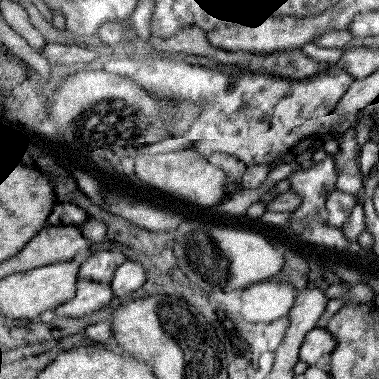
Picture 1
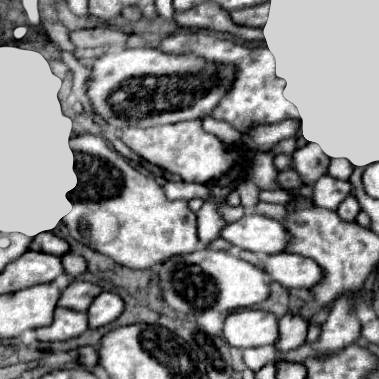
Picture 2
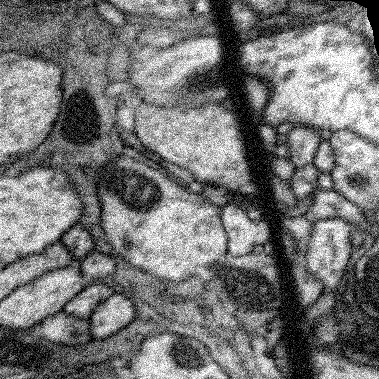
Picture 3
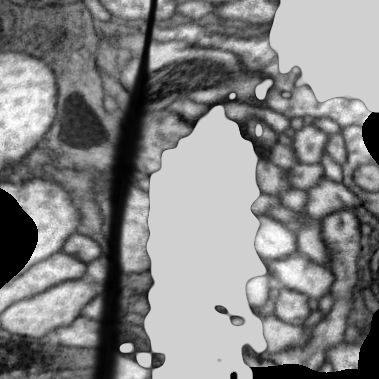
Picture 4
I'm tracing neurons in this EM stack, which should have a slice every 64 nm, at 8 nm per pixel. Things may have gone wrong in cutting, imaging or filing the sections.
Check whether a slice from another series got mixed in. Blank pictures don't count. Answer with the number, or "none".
none

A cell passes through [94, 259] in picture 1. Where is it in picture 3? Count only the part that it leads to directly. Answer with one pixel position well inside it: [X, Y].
[94, 294]

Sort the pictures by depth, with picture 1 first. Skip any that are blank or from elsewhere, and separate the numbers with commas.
1, 2, 4, 3

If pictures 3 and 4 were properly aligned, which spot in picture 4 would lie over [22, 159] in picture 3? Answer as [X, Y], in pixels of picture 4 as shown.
[21, 163]

